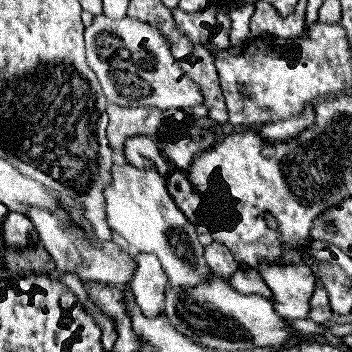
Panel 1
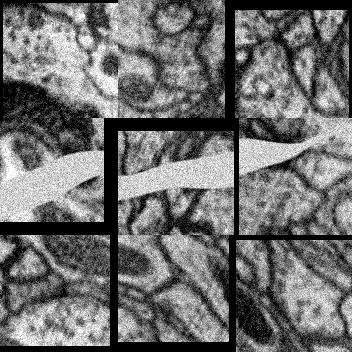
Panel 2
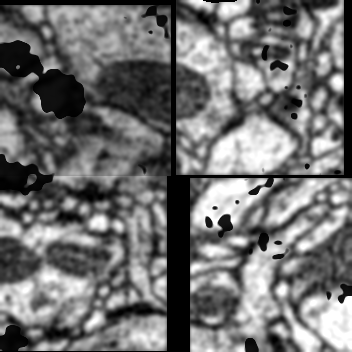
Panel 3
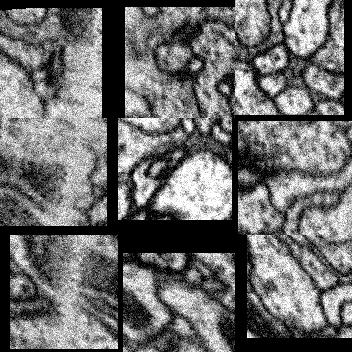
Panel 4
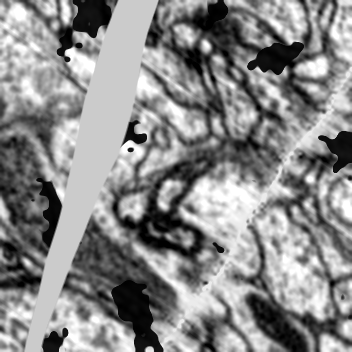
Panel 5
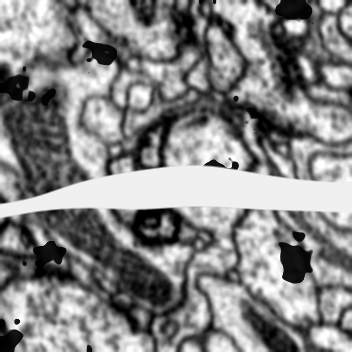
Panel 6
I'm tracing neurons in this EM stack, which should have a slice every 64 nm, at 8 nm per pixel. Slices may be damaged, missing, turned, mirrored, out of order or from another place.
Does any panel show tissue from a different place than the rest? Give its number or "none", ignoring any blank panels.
3

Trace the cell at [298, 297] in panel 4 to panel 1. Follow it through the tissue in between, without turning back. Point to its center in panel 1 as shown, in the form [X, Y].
[292, 284]

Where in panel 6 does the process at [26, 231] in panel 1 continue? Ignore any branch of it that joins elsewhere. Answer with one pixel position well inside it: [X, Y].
[15, 241]

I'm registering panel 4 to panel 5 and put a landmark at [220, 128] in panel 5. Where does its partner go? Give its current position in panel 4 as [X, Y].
[187, 123]

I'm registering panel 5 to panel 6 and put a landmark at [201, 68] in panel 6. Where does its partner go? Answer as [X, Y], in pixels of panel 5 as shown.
[215, 113]

